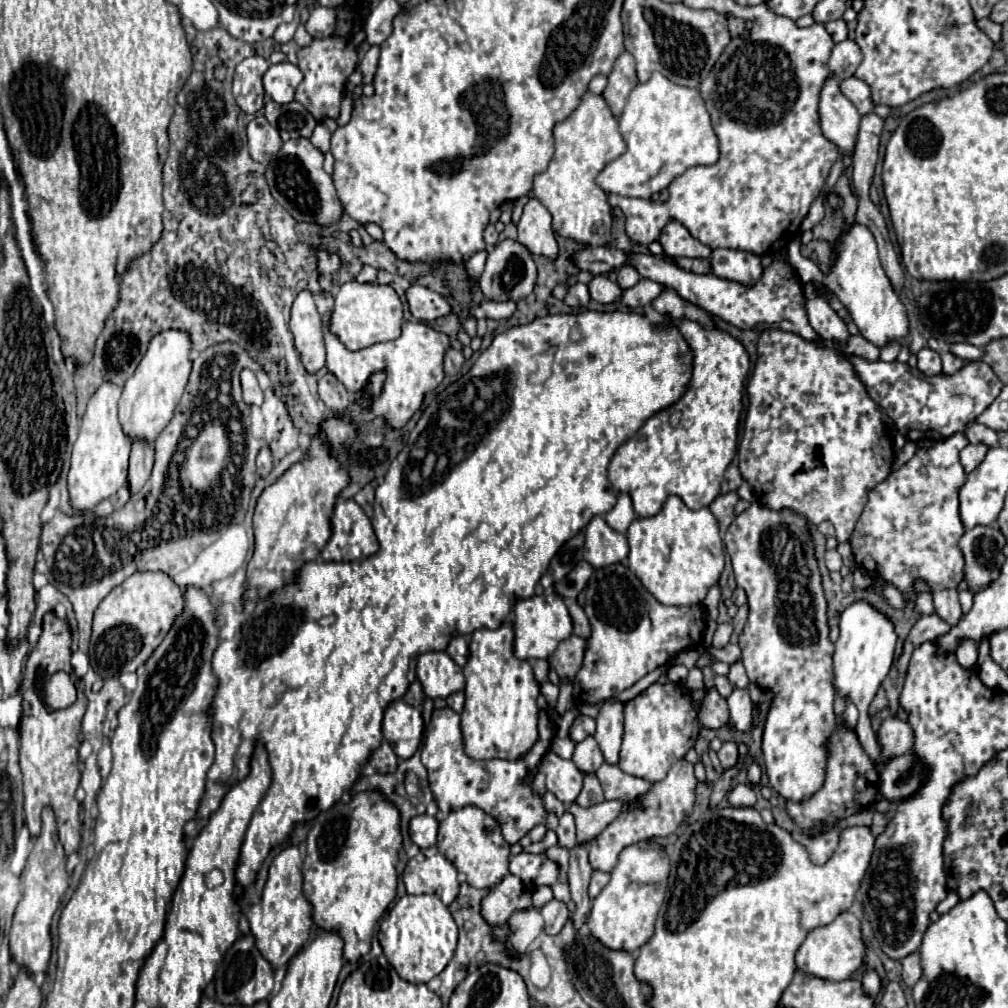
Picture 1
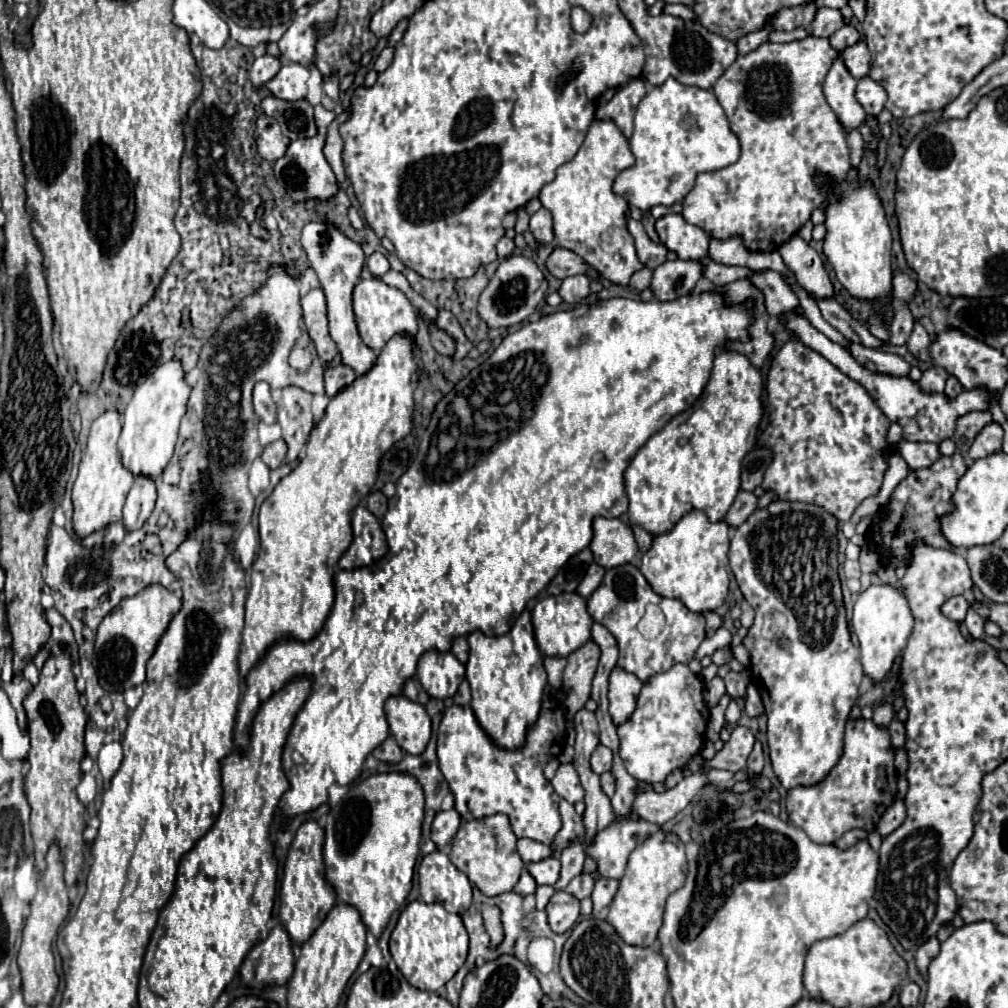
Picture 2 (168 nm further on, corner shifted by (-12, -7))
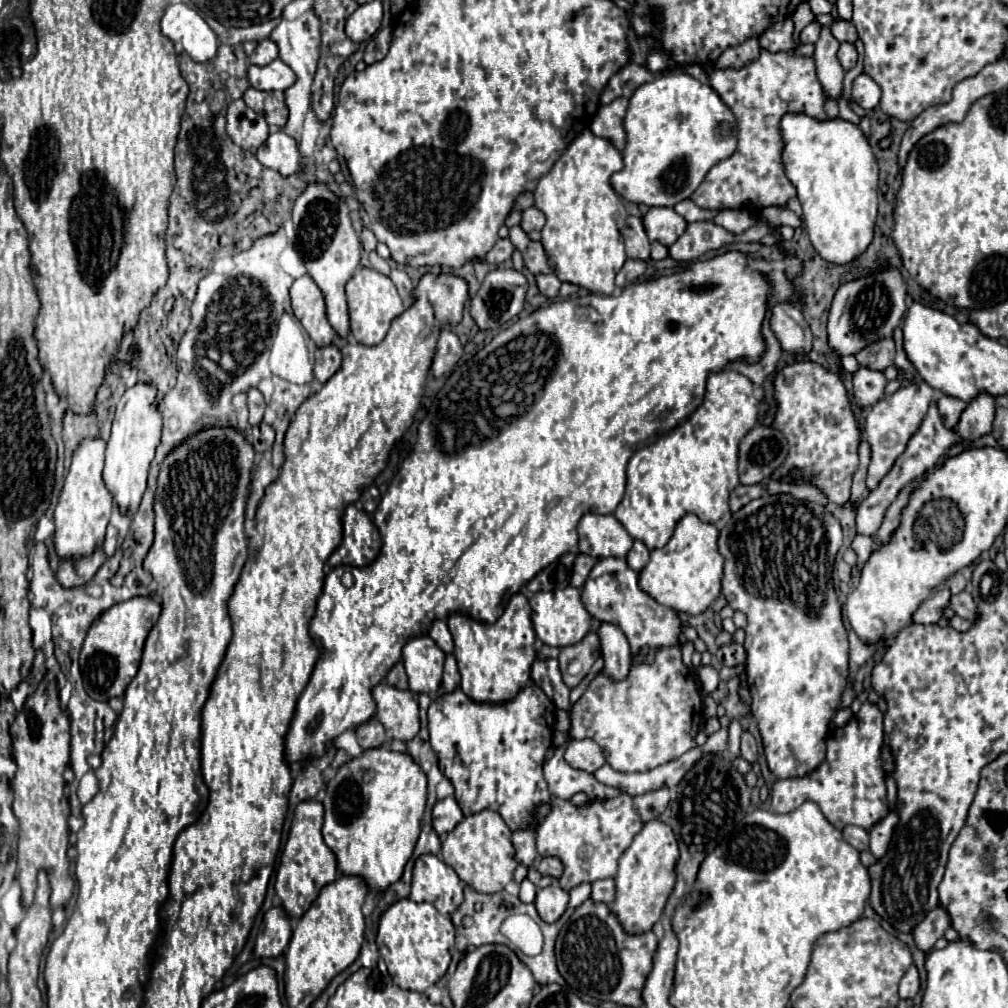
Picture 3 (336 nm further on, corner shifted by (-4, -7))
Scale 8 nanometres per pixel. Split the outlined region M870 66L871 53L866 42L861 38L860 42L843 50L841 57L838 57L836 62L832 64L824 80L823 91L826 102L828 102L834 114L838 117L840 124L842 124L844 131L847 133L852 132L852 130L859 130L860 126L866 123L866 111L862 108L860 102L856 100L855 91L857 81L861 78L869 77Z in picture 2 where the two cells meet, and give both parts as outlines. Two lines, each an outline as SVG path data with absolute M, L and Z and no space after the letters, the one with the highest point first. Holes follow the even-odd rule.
M861 38L860 42L853 44L853 46L848 46L848 49L843 50L841 57L848 69L848 73L855 80L858 81L861 78L869 77L871 53L863 38Z
M842 57L832 64L823 84L824 97L844 131L859 130L866 123L866 111L855 98L857 80L848 73Z

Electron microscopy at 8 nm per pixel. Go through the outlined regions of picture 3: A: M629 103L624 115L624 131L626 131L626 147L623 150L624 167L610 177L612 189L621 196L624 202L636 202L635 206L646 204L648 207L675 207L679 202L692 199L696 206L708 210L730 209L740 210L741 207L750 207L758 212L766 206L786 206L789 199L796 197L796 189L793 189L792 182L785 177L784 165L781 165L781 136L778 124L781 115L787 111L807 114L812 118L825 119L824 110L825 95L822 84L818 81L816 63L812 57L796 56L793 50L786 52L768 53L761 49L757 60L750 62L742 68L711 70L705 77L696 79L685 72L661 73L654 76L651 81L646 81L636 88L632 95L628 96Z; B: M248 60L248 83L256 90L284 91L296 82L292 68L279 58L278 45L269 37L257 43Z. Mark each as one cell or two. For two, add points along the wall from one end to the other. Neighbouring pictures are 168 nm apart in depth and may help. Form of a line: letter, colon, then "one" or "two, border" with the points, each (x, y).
A: two, border (705, 79), (734, 115), (736, 145), (728, 157), (718, 161), (705, 174), (690, 198)
B: two, border (278, 58), (276, 57), (264, 65), (249, 64)

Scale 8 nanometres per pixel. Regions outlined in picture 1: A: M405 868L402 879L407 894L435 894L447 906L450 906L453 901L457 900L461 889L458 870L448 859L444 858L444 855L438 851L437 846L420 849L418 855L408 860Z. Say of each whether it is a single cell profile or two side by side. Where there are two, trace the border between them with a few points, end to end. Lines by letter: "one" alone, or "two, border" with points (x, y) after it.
A: one

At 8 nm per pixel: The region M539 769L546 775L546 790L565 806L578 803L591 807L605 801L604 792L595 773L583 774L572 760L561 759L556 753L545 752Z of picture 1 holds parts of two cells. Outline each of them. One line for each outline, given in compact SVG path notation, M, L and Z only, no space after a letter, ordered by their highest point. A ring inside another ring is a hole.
M545 752L539 769L546 775L546 790L565 806L576 801L582 791L583 773L572 760L561 759L556 753Z
M595 773L583 774L582 791L578 794L575 803L581 807L591 807L605 801L604 792Z

